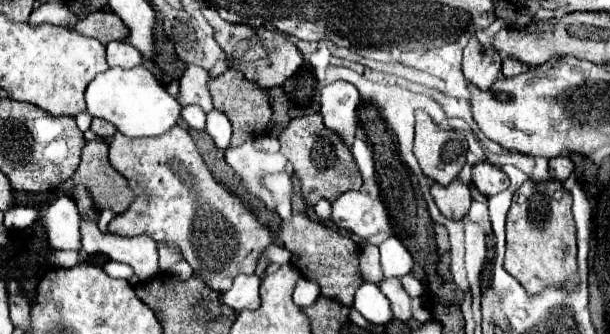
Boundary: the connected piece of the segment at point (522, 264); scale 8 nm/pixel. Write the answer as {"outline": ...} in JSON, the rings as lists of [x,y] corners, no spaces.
{"outline":[[[526,181],[518,191],[526,199],[518,203],[514,197],[506,217],[504,269],[526,289],[528,295],[538,295],[550,285],[572,291],[578,285],[572,195],[556,181]]]}

